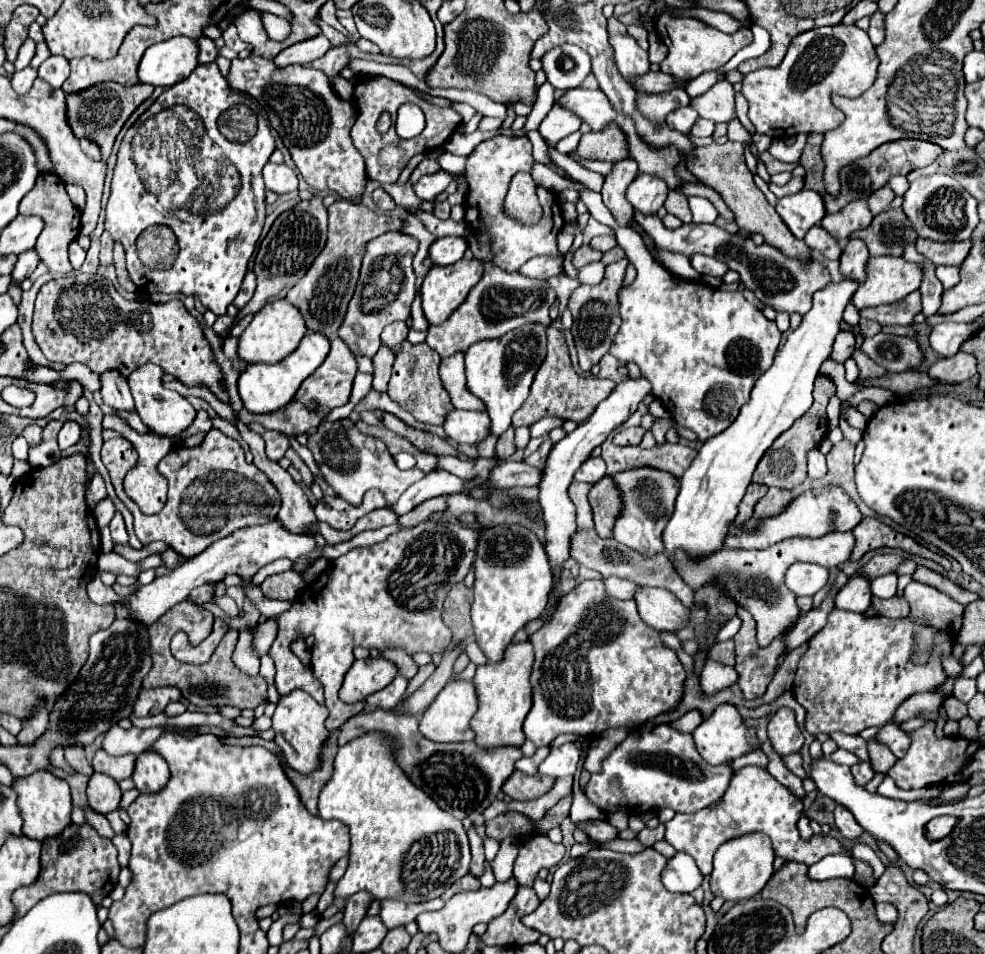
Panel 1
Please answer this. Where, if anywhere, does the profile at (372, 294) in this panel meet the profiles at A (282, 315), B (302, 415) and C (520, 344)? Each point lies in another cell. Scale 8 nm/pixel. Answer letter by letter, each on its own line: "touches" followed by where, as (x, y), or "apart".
A: apart
B: touches (346, 345)
C: apart

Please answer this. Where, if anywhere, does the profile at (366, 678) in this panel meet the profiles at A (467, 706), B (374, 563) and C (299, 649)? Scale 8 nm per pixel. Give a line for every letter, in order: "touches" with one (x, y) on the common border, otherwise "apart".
A: apart
B: touches (341, 686)
C: apart

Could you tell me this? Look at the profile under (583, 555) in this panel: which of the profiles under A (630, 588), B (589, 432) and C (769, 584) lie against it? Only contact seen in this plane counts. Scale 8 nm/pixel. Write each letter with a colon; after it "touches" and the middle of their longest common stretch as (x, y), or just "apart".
A: touches (622, 578)
B: touches (569, 542)
C: touches (682, 578)

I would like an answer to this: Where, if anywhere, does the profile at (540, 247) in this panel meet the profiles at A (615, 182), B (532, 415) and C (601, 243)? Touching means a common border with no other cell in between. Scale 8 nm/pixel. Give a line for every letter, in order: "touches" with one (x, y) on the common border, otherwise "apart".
A: apart
B: apart
C: apart

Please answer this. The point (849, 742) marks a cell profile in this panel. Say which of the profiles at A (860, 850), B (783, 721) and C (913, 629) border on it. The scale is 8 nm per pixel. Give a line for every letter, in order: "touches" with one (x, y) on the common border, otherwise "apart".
A: apart
B: apart
C: touches (844, 732)

